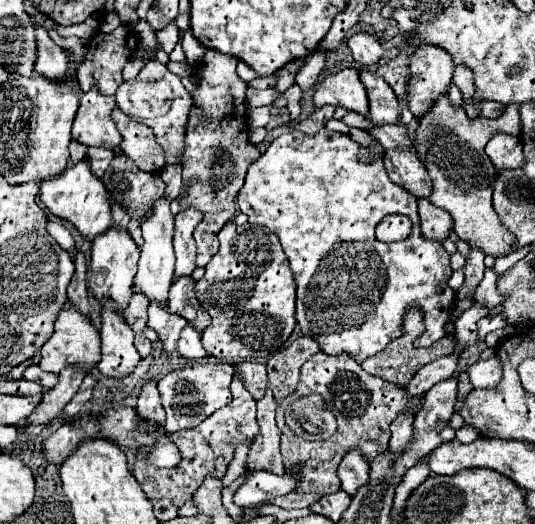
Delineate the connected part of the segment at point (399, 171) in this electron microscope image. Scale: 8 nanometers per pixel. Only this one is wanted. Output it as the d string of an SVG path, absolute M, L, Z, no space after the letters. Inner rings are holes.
M384 151L386 173L392 183L400 185L416 199L428 199L432 193L432 179L426 167L412 151Z

